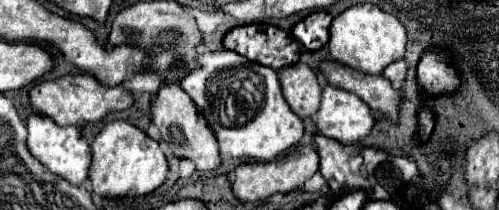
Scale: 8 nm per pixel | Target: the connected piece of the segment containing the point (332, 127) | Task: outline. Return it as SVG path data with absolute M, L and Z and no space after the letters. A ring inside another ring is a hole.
M325 86L317 112L317 130L341 144L357 144L365 138L375 118L371 108L353 92Z

